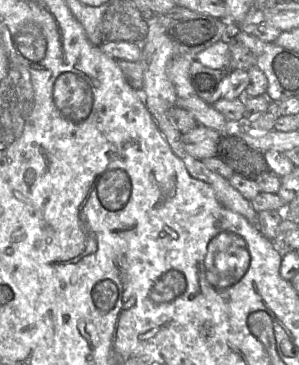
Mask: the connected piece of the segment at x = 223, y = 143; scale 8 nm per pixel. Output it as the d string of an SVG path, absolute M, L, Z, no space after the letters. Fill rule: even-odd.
M230 131L220 134L215 157L229 166L234 171L234 174L248 180L255 181L270 171L265 159L265 152L250 147L240 136L233 136Z

